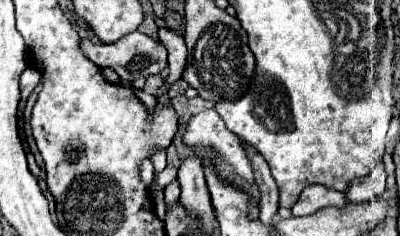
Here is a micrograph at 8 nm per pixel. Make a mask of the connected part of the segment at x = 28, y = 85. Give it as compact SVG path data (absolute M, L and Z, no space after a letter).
M25 69L25 73L21 73L21 79L19 79L19 87L21 87L21 103L19 103L19 107L23 107L25 105L25 101L27 101L27 97L29 97L29 93L35 89L35 85L39 83L39 73L35 71L35 69Z

